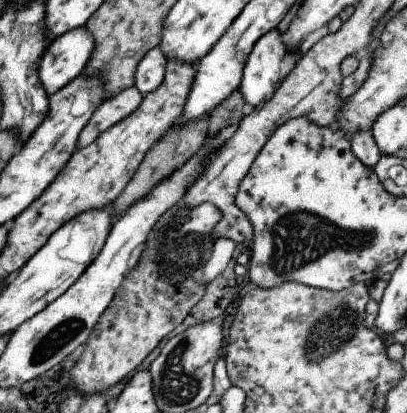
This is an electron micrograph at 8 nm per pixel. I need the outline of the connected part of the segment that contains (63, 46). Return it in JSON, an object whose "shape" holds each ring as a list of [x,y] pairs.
{"shape":[[[84,26],[68,30],[52,39],[37,69],[38,79],[48,96],[83,71],[92,48],[92,36]]]}

